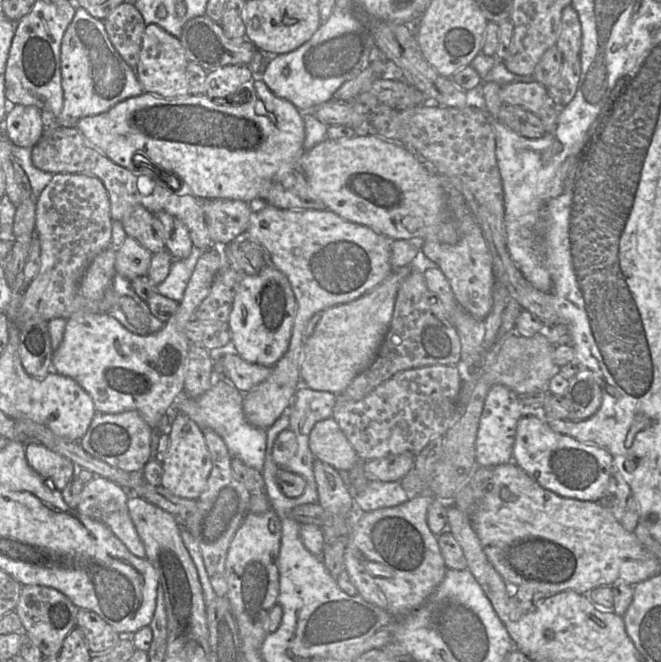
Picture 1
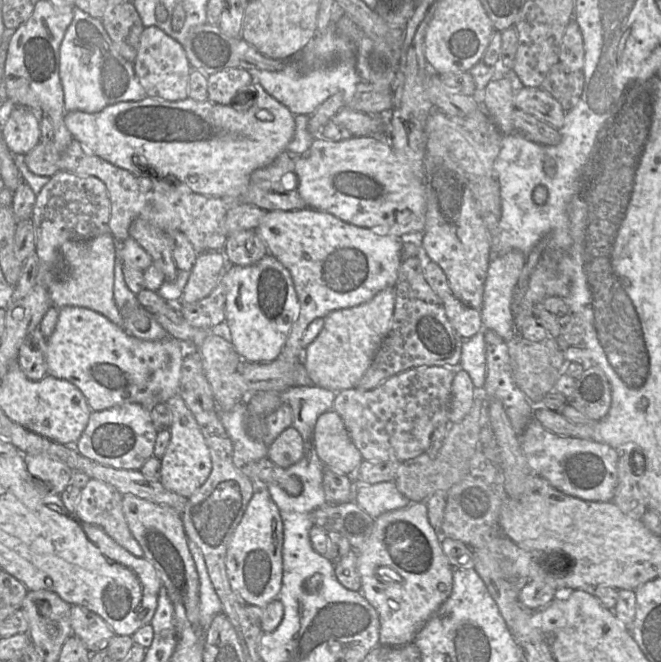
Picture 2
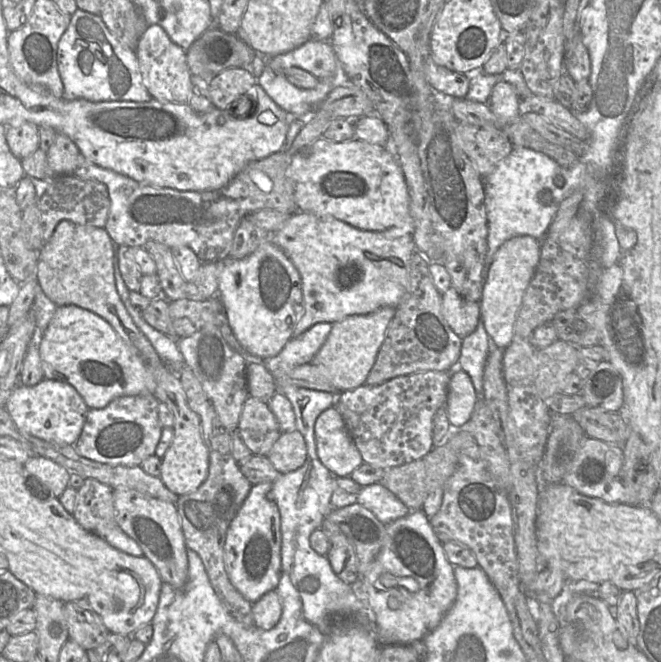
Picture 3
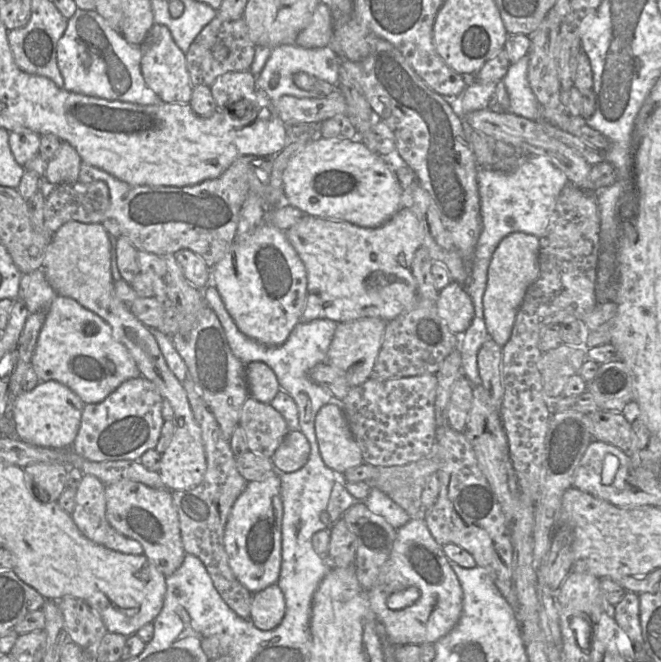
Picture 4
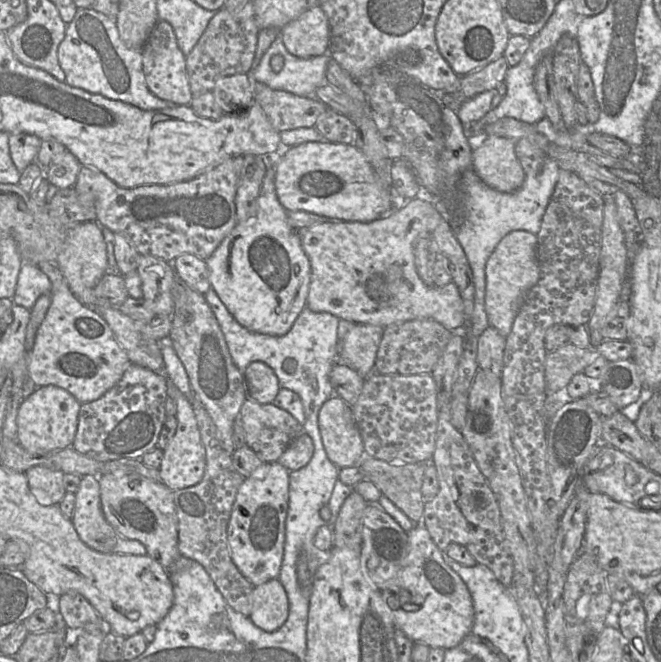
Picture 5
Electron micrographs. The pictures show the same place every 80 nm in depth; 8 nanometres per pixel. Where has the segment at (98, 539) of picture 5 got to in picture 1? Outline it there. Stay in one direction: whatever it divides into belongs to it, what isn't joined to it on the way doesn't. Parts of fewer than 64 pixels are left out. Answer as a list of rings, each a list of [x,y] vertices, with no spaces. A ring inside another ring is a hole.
[[[94,476],[93,479],[84,484],[76,509],[80,514],[106,524],[132,554],[139,558],[145,558],[144,545],[139,538],[127,508],[129,496],[129,492],[120,485],[101,476]]]

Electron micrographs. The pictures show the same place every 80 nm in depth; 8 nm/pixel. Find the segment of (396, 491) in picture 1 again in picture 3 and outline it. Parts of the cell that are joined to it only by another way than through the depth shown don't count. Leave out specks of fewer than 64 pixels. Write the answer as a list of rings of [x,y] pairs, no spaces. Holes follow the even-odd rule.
[[[382,483],[362,487],[357,500],[385,525],[410,513],[410,509]]]

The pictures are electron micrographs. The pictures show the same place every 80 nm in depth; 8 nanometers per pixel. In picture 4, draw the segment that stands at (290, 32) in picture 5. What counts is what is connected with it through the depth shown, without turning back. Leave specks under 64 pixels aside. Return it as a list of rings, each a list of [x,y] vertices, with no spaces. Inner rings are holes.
[[[320,2],[310,23],[298,34],[295,44],[303,48],[330,46],[333,36],[333,19],[329,8]]]

